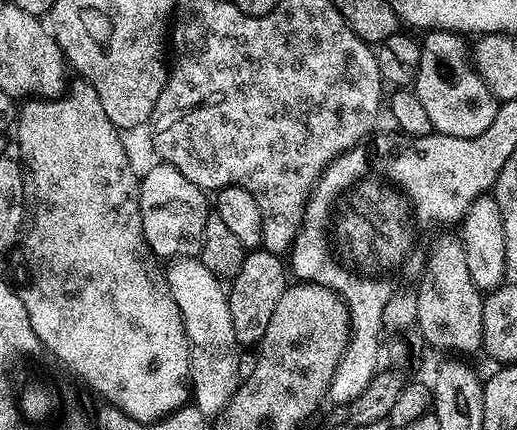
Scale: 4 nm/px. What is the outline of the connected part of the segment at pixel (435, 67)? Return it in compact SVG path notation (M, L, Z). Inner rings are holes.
M431 30L421 39L421 43L420 72L412 89L420 96L420 104L424 104L424 109L428 111L428 117L432 120L435 131L461 138L480 136L480 132L484 132L493 124L500 103L477 72L472 61L471 43L463 35L452 30Z

